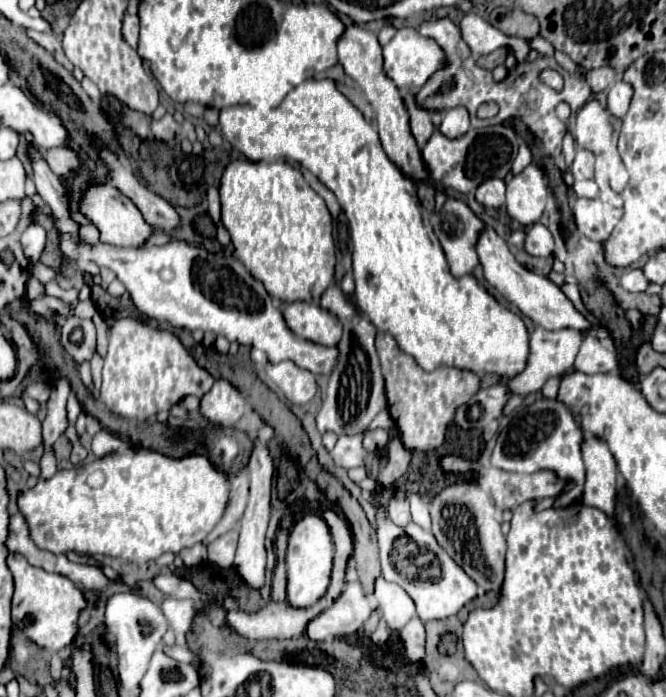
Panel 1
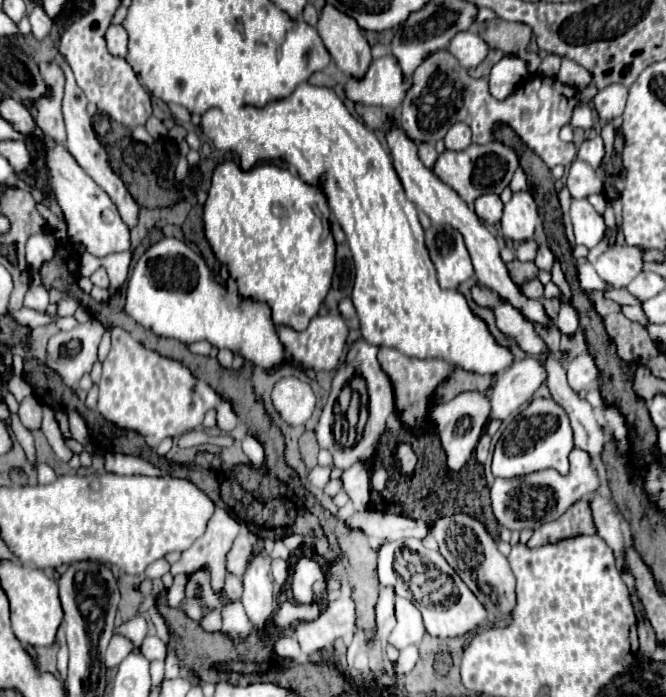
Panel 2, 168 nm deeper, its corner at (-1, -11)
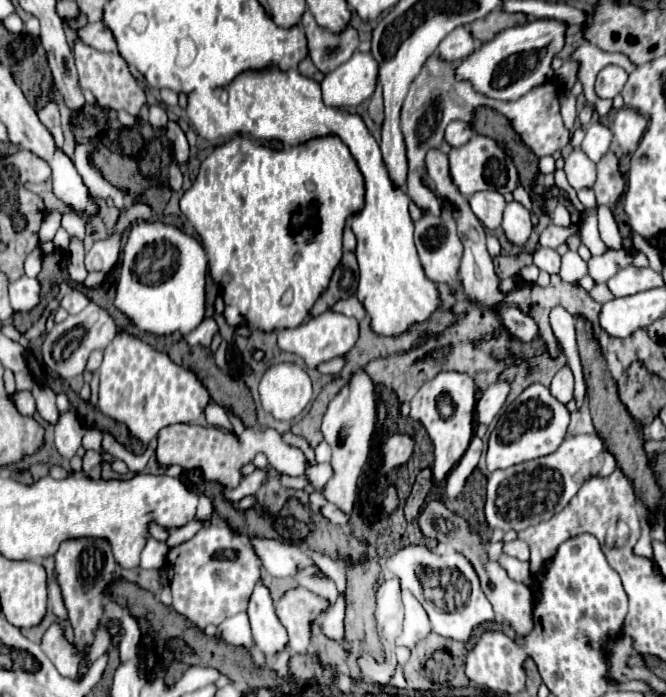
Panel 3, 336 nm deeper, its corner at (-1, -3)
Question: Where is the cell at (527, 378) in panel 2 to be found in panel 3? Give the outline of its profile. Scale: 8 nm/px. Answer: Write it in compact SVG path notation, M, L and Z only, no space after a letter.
M498 380L486 392L482 392L482 396L476 404L478 422L490 424L502 411L508 394L510 394L510 382L508 380Z

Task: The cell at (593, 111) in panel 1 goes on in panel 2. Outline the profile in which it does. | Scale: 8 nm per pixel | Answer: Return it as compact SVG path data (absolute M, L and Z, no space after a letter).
M596 136L596 138L592 138L592 140L586 140L586 142L580 146L580 150L578 150L578 160L584 160L584 162L588 162L592 168L598 168L600 162L602 162L602 158L604 158L604 154L606 154L604 142L602 142L600 136Z

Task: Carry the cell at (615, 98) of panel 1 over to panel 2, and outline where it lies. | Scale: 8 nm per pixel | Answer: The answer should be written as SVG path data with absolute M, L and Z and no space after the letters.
M610 84L598 90L592 98L592 104L602 120L614 120L624 112L624 100L628 98L628 88L622 84Z

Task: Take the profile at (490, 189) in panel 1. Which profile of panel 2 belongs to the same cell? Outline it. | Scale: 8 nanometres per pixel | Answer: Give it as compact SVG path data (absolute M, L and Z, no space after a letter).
M484 194L476 200L474 210L476 210L478 218L482 218L486 224L494 226L502 218L502 200L496 194Z

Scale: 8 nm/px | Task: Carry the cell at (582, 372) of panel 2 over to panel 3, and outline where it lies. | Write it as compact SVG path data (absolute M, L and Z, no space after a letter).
M568 364L562 366L556 372L556 376L554 376L552 384L550 384L550 392L562 404L568 404L572 400L572 396L574 396L574 376L572 376L572 370L570 370Z

